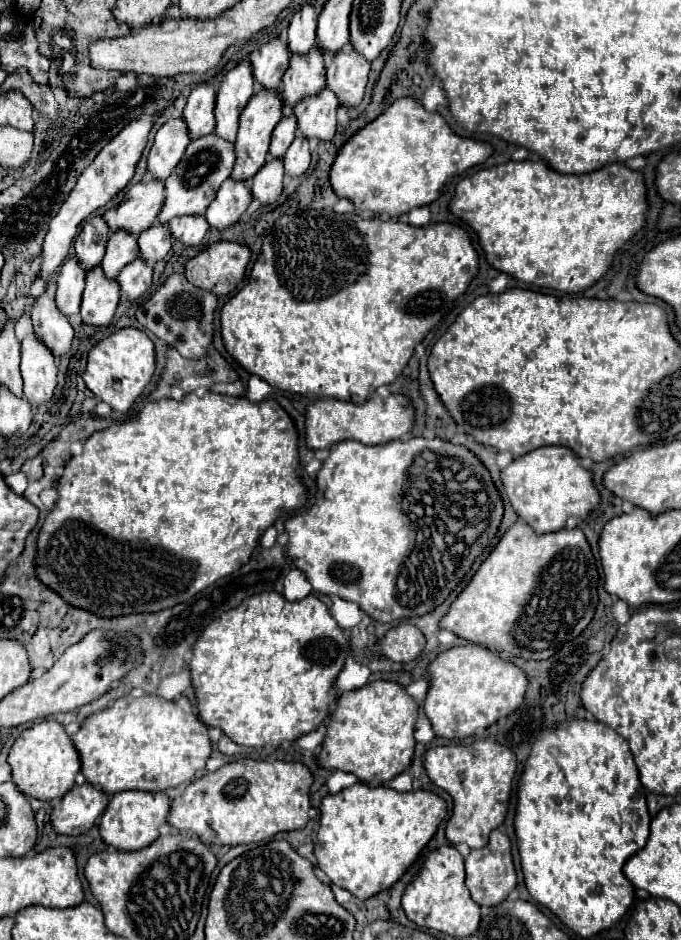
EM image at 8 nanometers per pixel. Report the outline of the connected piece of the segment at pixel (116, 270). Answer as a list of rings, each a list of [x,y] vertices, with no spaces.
[[[111,233],[109,241],[107,241],[107,253],[105,253],[105,259],[101,263],[101,269],[103,269],[105,277],[117,279],[121,269],[125,265],[129,265],[131,261],[135,261],[137,257],[139,257],[137,237],[133,237],[131,233]]]

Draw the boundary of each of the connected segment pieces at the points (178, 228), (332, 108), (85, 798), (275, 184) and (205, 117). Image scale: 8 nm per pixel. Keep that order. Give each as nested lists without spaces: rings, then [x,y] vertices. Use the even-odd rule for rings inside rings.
[[[197,215],[197,217],[175,217],[173,221],[169,221],[169,229],[171,229],[171,235],[177,241],[181,241],[181,243],[185,243],[189,247],[197,247],[203,241],[209,225],[207,225],[203,215]]]
[[[329,89],[317,97],[307,97],[295,107],[299,131],[309,141],[331,141],[337,127],[337,99]]]
[[[81,772],[77,774],[75,784],[81,787],[73,787],[51,811],[51,823],[57,833],[83,835],[107,809],[109,797],[101,789],[87,783]]]
[[[269,159],[265,167],[257,171],[251,185],[251,195],[261,205],[273,205],[283,191],[283,161]]]
[[[197,85],[191,91],[187,105],[183,109],[183,119],[187,123],[191,141],[213,133],[215,129],[213,105],[215,105],[215,89],[211,85]]]

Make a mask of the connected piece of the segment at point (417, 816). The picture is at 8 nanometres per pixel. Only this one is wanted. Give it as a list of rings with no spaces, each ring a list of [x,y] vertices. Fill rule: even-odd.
[[[355,783],[339,793],[327,795],[321,803],[321,827],[315,841],[317,867],[331,879],[333,885],[339,885],[351,891],[359,899],[373,897],[381,891],[387,891],[393,883],[403,877],[405,871],[417,861],[425,845],[433,839],[441,821],[447,817],[447,803],[443,797],[431,791],[409,791],[399,793],[391,787],[369,787],[365,783]]]

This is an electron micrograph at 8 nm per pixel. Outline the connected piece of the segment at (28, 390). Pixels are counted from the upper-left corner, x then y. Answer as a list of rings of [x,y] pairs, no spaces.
[[[27,335],[21,343],[21,375],[25,383],[23,395],[33,407],[53,399],[57,387],[55,357],[35,339],[35,335]]]

